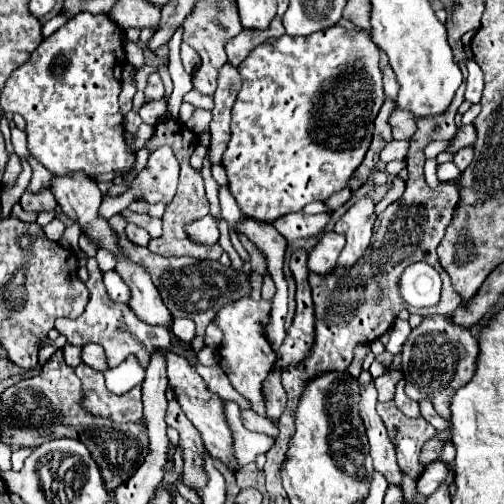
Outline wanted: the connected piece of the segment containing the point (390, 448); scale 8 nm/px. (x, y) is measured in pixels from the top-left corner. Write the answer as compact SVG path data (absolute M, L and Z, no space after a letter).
M373 384L363 386L361 388L361 402L359 402L359 414L363 418L363 424L367 428L367 438L369 438L369 446L371 446L371 458L373 458L373 466L377 472L381 472L389 484L401 486L403 482L403 474L401 468L397 464L397 456L395 456L395 446L389 440L389 436L385 434L385 426L379 418L379 414L375 412L375 404L377 404L377 390Z

